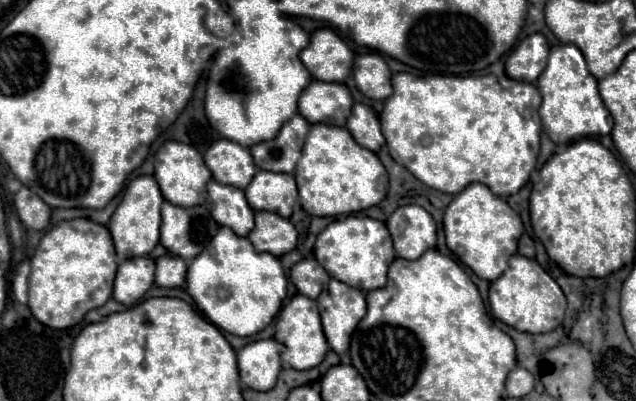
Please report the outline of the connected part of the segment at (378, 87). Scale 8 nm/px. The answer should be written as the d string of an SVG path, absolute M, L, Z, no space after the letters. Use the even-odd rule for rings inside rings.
M376 52L362 54L354 60L354 80L358 90L372 100L386 100L392 94L392 72Z

